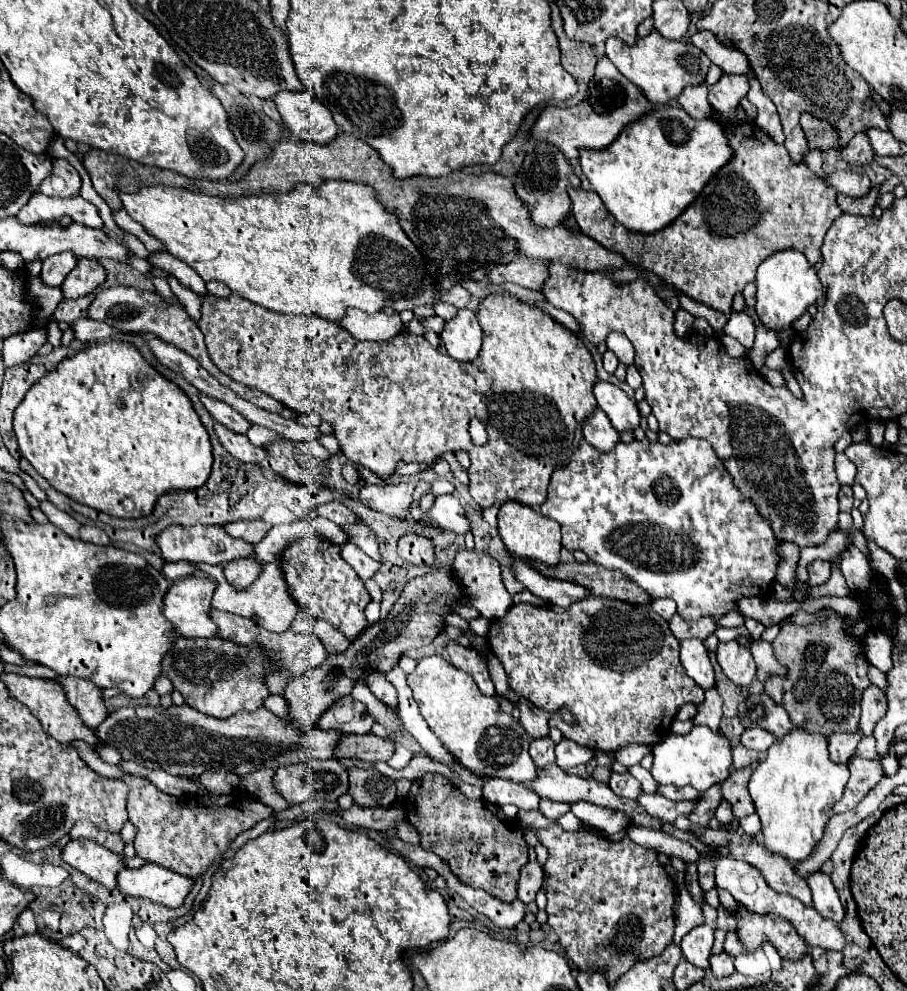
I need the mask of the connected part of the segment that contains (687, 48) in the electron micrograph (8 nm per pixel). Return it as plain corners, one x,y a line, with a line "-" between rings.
652,30
648,36
638,38
634,46
622,42
620,38
608,38
606,42
606,56
616,64
616,68
644,94
650,98
650,102
656,104
668,104
674,100
686,86
698,86
704,84
706,72
710,68
708,58
704,58
704,52
696,50
690,42
676,42
666,40
658,30

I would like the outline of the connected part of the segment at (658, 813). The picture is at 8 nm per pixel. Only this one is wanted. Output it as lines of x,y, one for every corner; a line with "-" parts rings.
646,792
638,796
638,802
652,818
660,818
662,822
674,822
678,816
688,816
696,806
696,802
672,802
660,794

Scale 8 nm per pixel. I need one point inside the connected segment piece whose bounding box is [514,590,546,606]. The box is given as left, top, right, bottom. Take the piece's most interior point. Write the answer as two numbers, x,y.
524,596

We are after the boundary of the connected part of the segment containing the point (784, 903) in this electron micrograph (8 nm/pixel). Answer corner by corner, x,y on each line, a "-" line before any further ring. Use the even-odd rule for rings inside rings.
718,858
715,867
715,882
718,888
728,890
734,900
744,906
748,912
752,914
778,914
786,920
790,920
794,924
794,928
798,930
798,934
810,944
810,946
820,946
824,950
842,950
844,948
844,934
842,930
836,926
836,922
832,920
824,920
820,914
816,914
816,910
812,906
804,906
798,898
790,896
790,894
780,894
774,892
764,876
754,868
748,866
748,862
740,862
734,858

